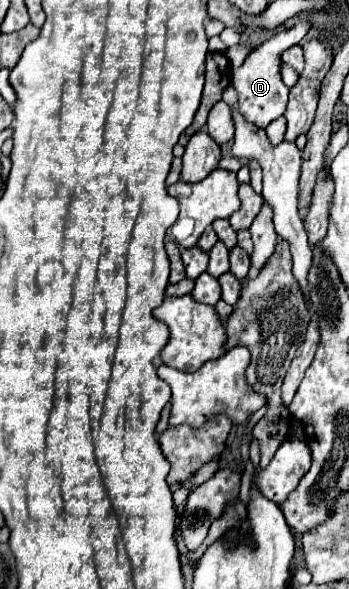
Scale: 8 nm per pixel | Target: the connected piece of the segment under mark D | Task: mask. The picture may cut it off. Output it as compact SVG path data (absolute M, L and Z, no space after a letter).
M298 23L292 29L284 29L284 31L276 33L272 39L264 41L256 49L252 49L252 53L248 53L244 63L238 69L234 69L232 85L238 91L238 109L240 109L240 113L244 113L246 121L250 121L258 127L266 127L270 121L284 115L286 105L288 105L288 87L284 85L282 73L280 73L282 71L282 53L286 49L290 49L292 45L300 43L302 37L308 33L308 29L310 29L308 23Z

